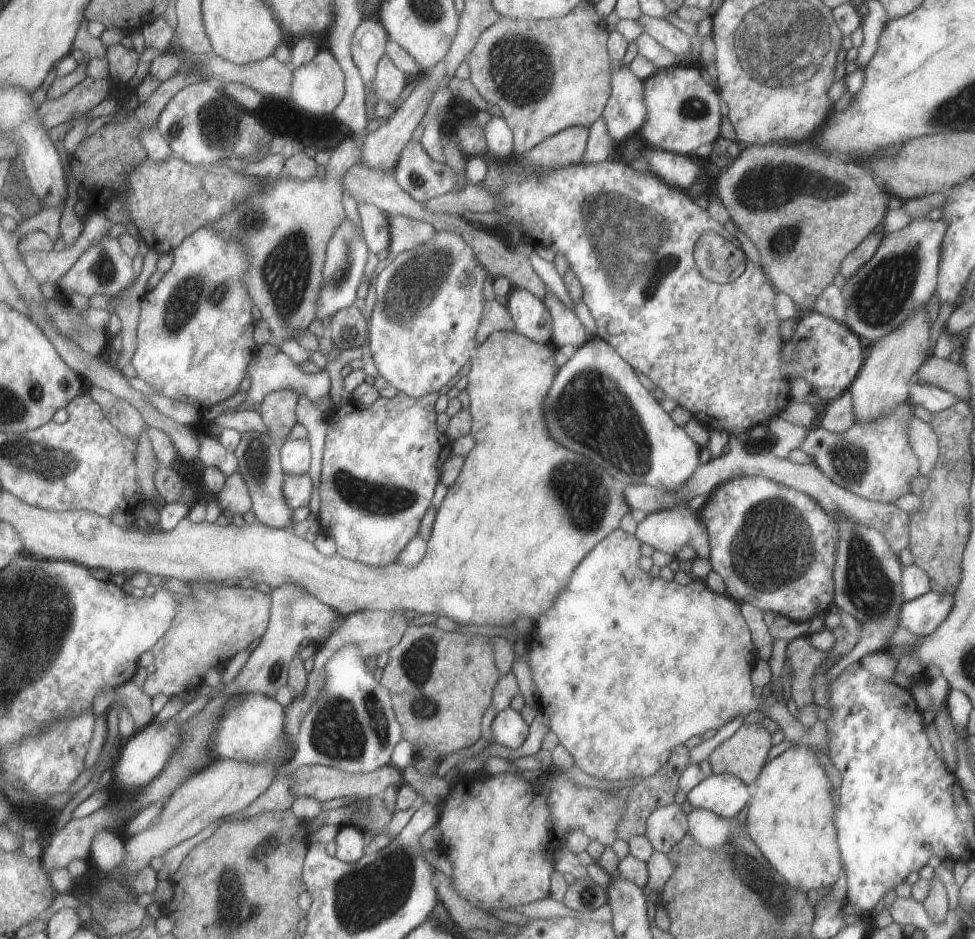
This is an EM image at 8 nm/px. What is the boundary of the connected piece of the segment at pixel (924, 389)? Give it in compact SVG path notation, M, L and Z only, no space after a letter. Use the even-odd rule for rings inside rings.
M914 381L909 384L909 402L911 405L923 406L932 413L937 413L947 409L958 402L958 398L944 389Z

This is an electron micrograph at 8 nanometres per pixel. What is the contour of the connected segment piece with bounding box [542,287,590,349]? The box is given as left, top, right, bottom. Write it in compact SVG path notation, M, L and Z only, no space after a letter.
M548 287L548 294L542 298L546 308L550 310L552 316L553 332L551 342L556 348L561 348L566 344L572 344L576 349L584 346L590 338L590 333L582 321L554 294Z

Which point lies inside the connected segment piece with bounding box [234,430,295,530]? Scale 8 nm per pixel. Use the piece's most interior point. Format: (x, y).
(260, 460)

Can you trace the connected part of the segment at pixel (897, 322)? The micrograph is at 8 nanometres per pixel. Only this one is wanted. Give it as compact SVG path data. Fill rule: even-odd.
M943 217L940 220L913 218L904 228L885 235L874 256L846 279L841 289L846 300L844 323L852 332L874 343L894 332L920 306L927 304L937 289L940 248L946 230L948 222Z

